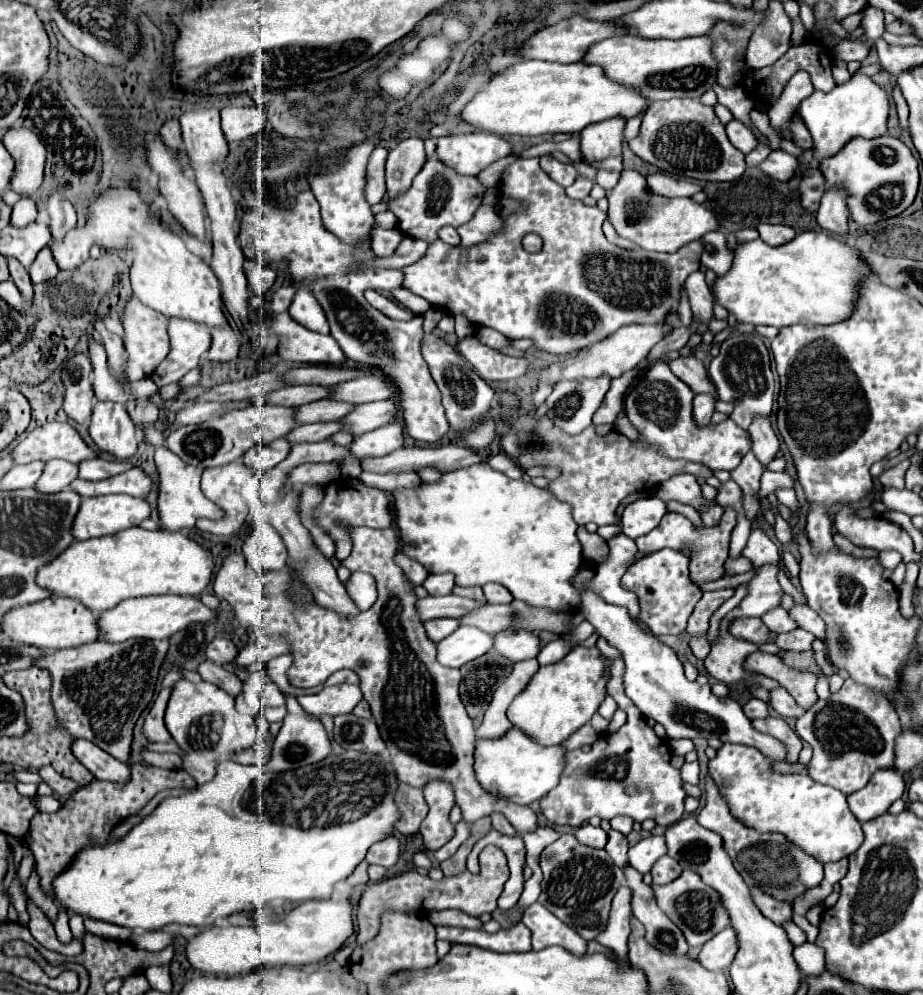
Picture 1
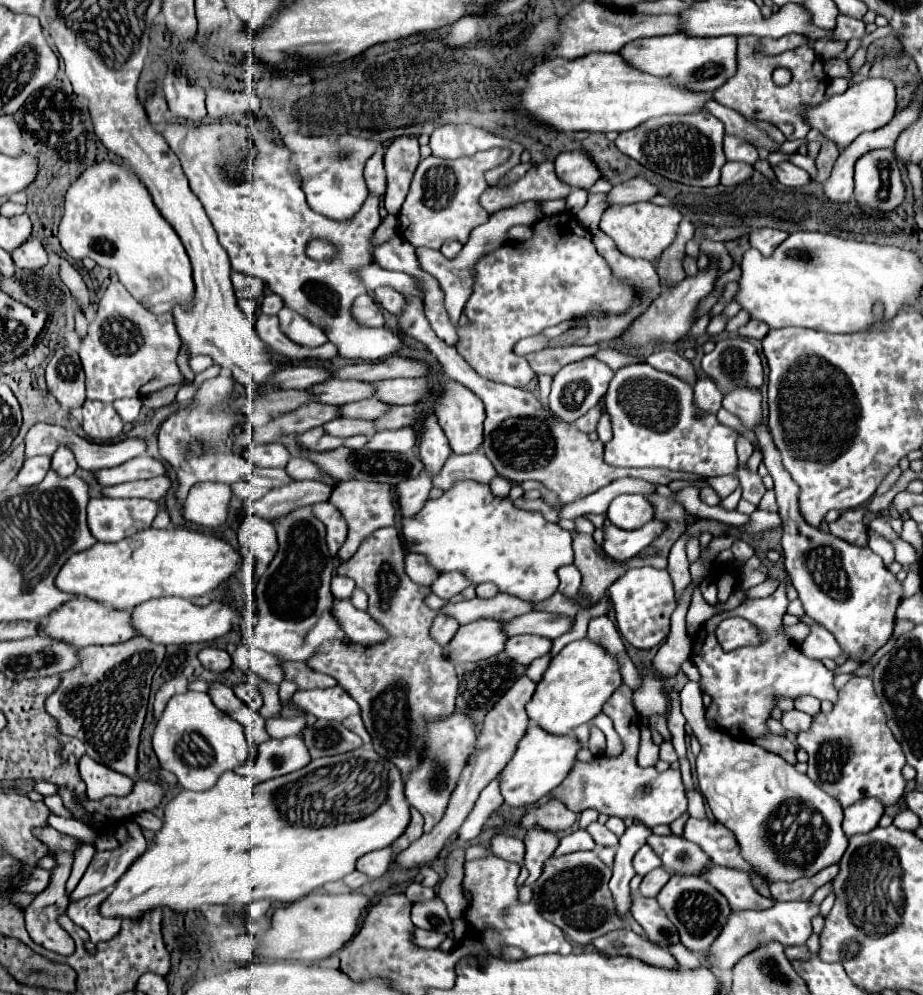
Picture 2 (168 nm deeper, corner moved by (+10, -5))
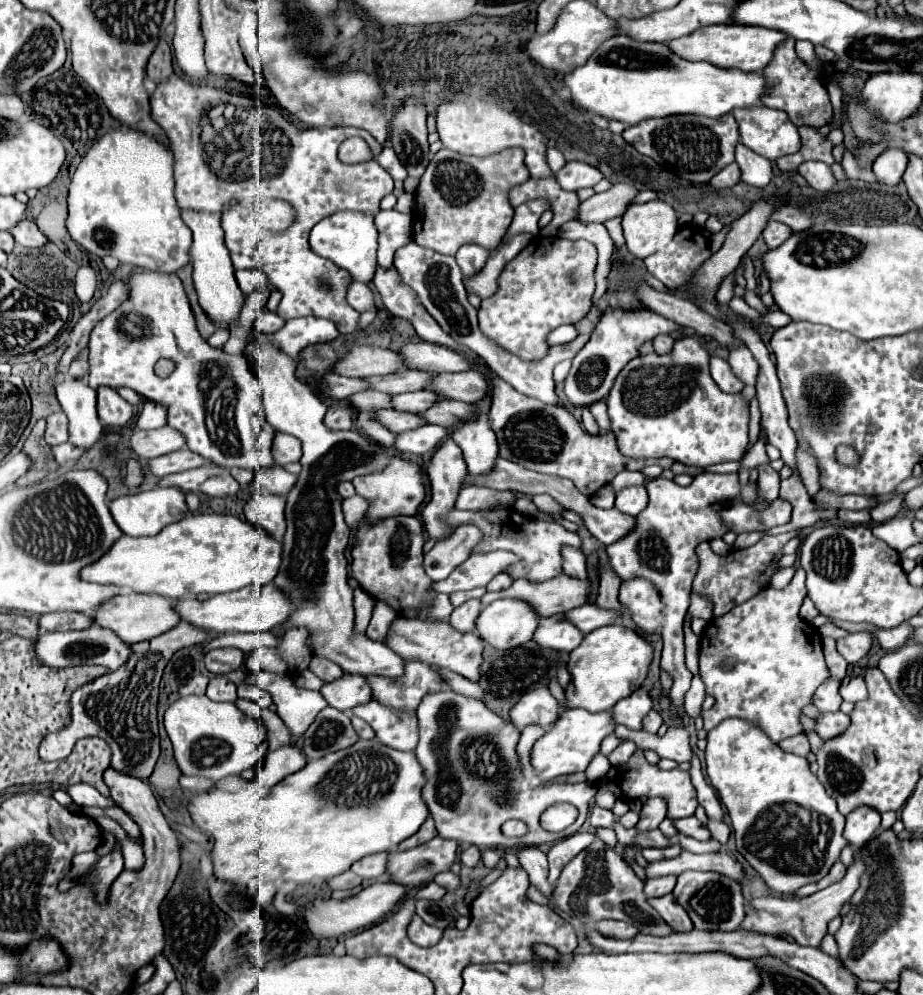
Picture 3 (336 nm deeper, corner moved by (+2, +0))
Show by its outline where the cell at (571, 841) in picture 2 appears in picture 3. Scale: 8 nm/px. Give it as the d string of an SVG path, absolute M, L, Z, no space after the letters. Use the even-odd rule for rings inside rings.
M577 832L573 836L557 842L547 854L547 858L549 858L549 882L557 882L561 870L569 864L569 860L575 858L581 850L585 850L593 840L595 840L595 834Z

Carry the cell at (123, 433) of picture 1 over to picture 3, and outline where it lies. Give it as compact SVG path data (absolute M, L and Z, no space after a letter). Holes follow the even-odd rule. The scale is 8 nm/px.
M109 386L97 388L97 412L105 426L125 426L133 416L133 406Z

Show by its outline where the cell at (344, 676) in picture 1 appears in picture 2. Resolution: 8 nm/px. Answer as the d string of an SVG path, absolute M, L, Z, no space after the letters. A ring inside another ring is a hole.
M285 661L281 667L285 673L285 679L293 681L299 689L319 689L319 687L337 685L333 677L317 673L317 671L309 671L309 667L305 667L305 663L299 663L299 661Z

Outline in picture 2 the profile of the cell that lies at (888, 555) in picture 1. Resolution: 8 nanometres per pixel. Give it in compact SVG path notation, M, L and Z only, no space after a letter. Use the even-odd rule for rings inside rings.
M869 531L869 549L871 549L873 553L877 553L877 555L883 559L883 563L885 563L887 567L893 563L893 557L895 557L893 545L891 545L887 539L877 537L877 535L871 533L871 531Z

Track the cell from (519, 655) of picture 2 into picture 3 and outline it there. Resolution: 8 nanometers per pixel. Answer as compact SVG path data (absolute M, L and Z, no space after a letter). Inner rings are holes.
M555 614L549 618L541 618L539 628L533 634L533 640L539 642L539 646L571 652L581 644L583 634L563 614Z

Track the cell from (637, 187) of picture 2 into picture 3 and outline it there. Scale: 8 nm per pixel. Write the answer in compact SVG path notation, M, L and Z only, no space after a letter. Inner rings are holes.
M613 184L607 192L593 194L589 200L581 202L577 220L583 224L591 224L591 222L607 222L615 216L623 216L635 194L637 190L631 190L631 186Z

